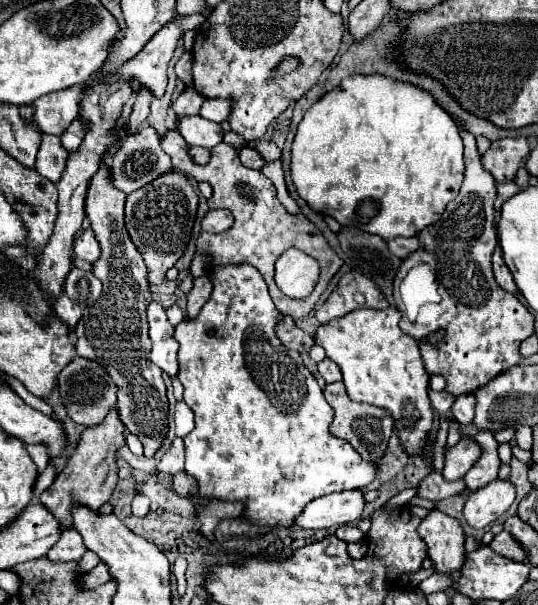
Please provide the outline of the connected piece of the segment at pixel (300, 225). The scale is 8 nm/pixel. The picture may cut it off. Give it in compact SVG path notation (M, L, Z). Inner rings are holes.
M176 128L168 130L162 136L160 144L162 144L162 150L172 158L172 164L174 164L176 170L196 178L198 182L208 182L212 186L214 194L208 200L210 208L228 208L234 216L234 226L230 230L222 232L222 234L211 234L202 231L198 236L198 242L196 242L196 250L210 258L210 266L252 264L264 276L264 280L268 284L268 290L270 290L270 296L272 296L278 312L284 312L294 320L306 318L314 310L320 294L326 290L332 276L342 266L342 258L328 246L328 242L324 240L320 230L306 216L288 214L286 208L276 198L274 184L270 184L270 180L260 170L250 170L250 168L240 164L242 146L230 146L230 144L222 142L222 144L210 148L208 164L196 164L194 158L188 154L186 140L182 140L182 136ZM288 248L298 248L304 254L318 260L318 264L320 264L320 280L318 280L314 292L306 300L286 298L278 290L278 286L274 284L274 264L280 258L280 254L286 252Z

